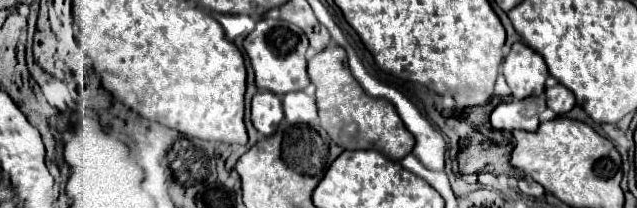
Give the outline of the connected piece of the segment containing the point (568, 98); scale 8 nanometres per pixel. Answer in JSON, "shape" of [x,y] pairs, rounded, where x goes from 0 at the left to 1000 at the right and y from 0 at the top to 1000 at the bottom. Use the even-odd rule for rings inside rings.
{"shape":[[[884,409],[862,418],[856,438],[856,466],[859,466],[859,514],[874,553],[884,553],[884,543],[896,534],[900,505],[903,505],[903,457]]]}

